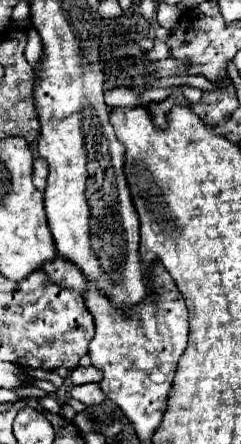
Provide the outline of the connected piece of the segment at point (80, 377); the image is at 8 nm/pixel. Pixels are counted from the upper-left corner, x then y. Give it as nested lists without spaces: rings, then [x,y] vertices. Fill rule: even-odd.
[[[76,367],[70,373],[70,379],[74,385],[84,385],[84,383],[100,383],[102,381],[102,371],[98,371],[96,367]]]

